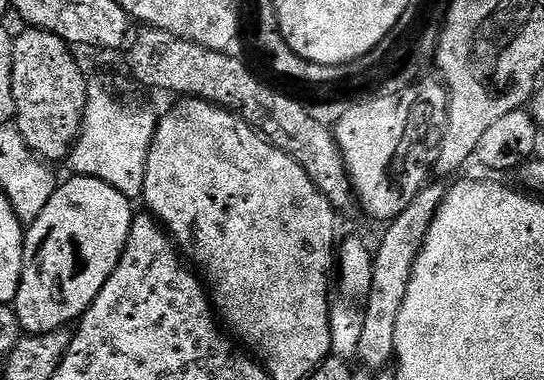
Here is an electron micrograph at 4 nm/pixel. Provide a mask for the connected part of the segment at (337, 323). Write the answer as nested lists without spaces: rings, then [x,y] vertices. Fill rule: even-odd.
[[[348,236],[338,246],[338,273],[336,285],[329,302],[329,332],[331,355],[345,362],[353,363],[358,356],[361,333],[368,295],[371,292],[374,271],[373,251],[358,236]]]

